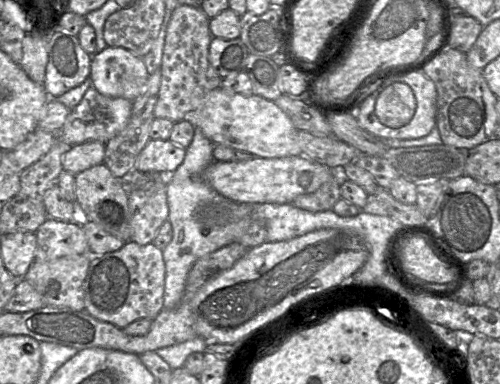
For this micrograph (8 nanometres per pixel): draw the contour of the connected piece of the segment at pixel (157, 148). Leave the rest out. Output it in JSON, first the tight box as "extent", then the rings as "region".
{"extent":[134,139,186,175],"region":[[[150,139],[136,159],[134,169],[170,175],[183,162],[186,148],[161,139]]]}

